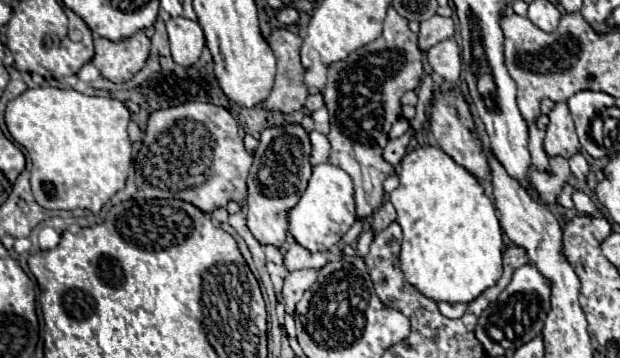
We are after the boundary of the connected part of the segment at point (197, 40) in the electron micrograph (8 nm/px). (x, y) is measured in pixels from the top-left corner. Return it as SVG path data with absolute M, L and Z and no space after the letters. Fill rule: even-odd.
M172 17L166 23L170 37L170 51L174 63L182 67L190 67L200 59L204 49L204 33L196 21L184 17Z

